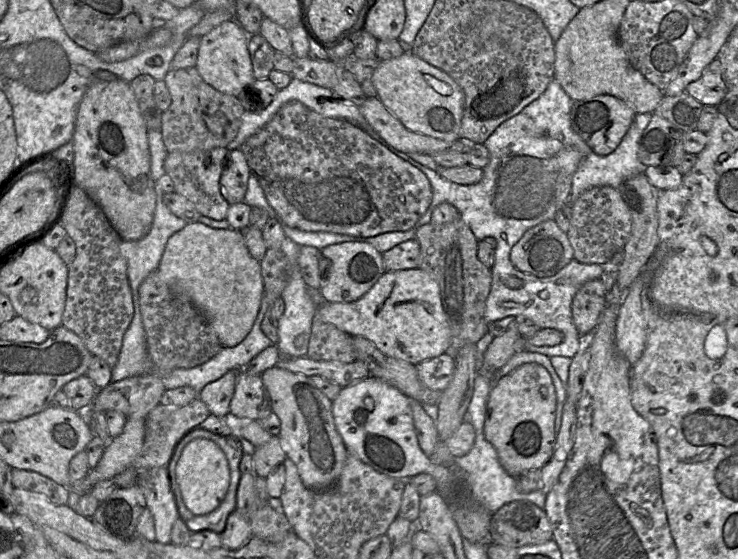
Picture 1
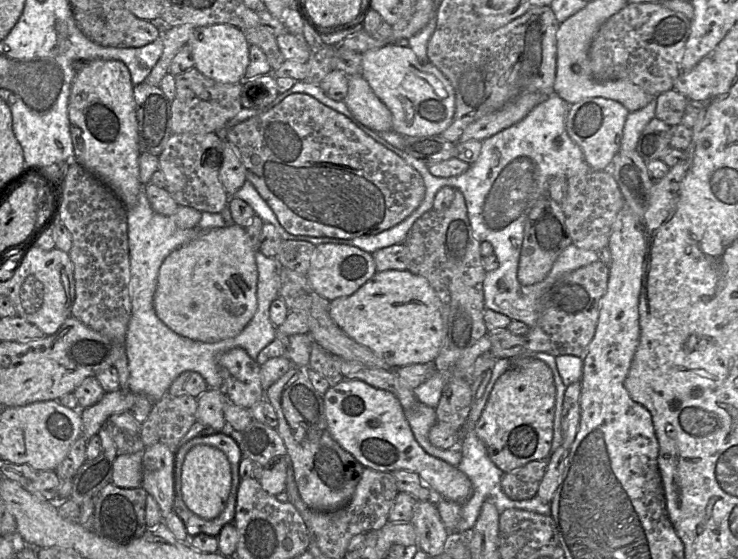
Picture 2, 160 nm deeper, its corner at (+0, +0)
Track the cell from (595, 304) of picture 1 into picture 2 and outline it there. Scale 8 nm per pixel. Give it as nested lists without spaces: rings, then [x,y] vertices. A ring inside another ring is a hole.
[[[600,260],[562,274],[542,295],[535,324],[525,335],[523,355],[544,352],[552,356],[575,355],[583,357],[597,326],[600,300],[607,290],[609,266]]]

